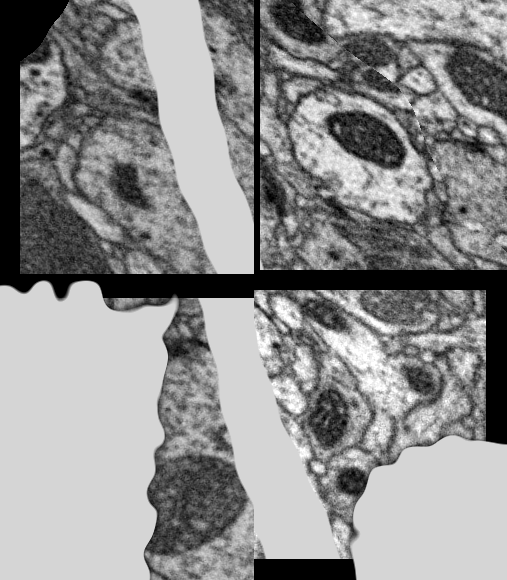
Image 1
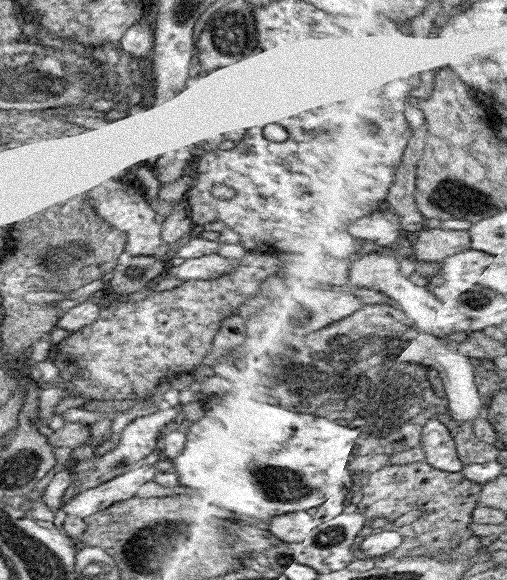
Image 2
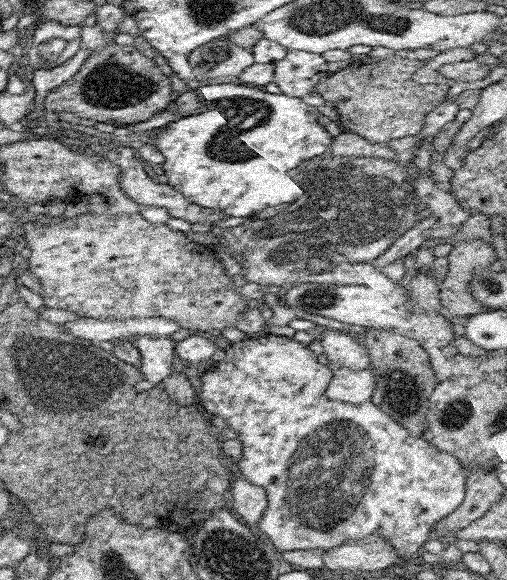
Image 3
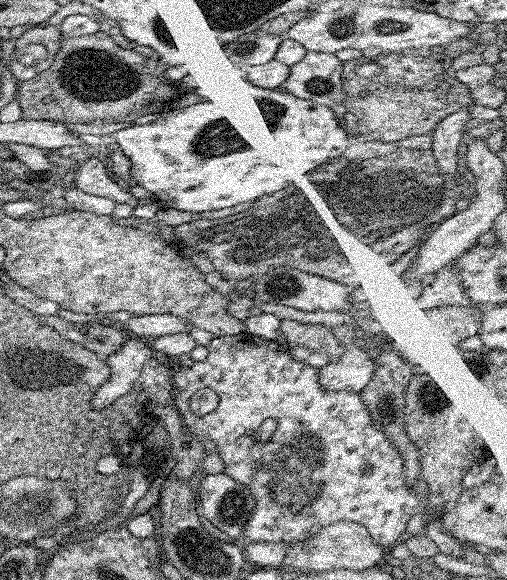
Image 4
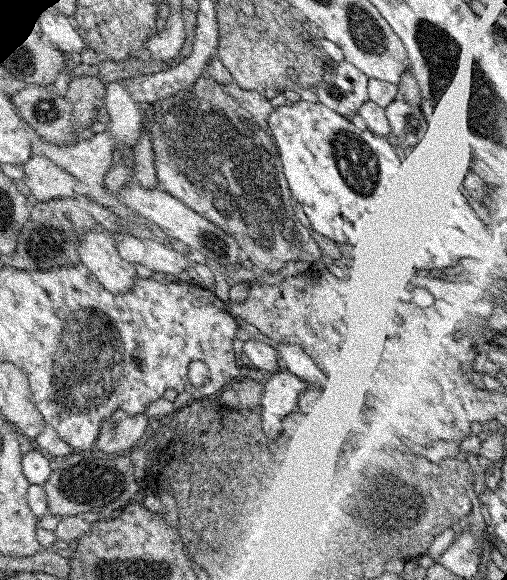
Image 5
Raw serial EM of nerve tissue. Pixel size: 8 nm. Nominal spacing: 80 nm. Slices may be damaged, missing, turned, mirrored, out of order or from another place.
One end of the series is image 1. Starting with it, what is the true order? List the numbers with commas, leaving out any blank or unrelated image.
1, 3, 5, 4, 2

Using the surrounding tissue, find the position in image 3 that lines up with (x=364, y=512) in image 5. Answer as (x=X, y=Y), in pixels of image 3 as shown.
(x=57, y=391)

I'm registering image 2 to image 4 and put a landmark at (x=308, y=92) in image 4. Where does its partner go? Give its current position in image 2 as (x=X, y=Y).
(x=318, y=534)

